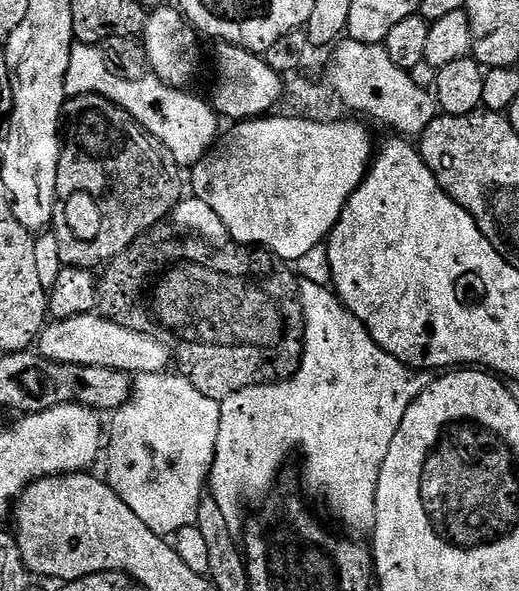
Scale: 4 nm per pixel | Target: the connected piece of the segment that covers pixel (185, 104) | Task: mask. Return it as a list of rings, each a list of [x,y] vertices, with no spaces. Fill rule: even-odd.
[[[96,61],[88,70],[72,72],[67,76],[67,88],[71,92],[86,92],[99,96],[123,107],[146,128],[162,146],[172,152],[177,164],[182,168],[192,168],[216,145],[220,137],[219,122],[221,118],[213,109],[210,101],[187,94],[186,89],[170,86],[154,76],[128,78],[116,72],[108,63]]]

